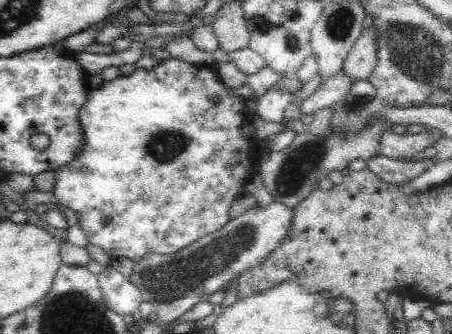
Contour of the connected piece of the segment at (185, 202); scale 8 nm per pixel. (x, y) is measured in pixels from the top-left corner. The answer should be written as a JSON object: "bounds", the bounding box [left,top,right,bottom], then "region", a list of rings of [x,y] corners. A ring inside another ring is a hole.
{"bounds":[52,59,264,262],"region":[[[179,59],[166,60],[151,70],[137,68],[129,75],[119,75],[111,81],[103,80],[97,88],[88,87],[87,100],[80,108],[78,117],[83,131],[83,144],[77,156],[65,168],[53,170],[55,184],[52,192],[59,203],[77,212],[77,224],[83,229],[88,242],[99,246],[112,258],[124,256],[132,261],[141,262],[149,254],[175,254],[205,234],[219,230],[230,220],[231,202],[243,193],[243,186],[255,175],[254,169],[264,157],[259,151],[257,140],[241,135],[240,129],[249,119],[245,100],[233,95],[226,86],[223,86],[210,67],[189,64]],[[214,95],[218,97],[219,102],[214,103],[211,100]]]}

